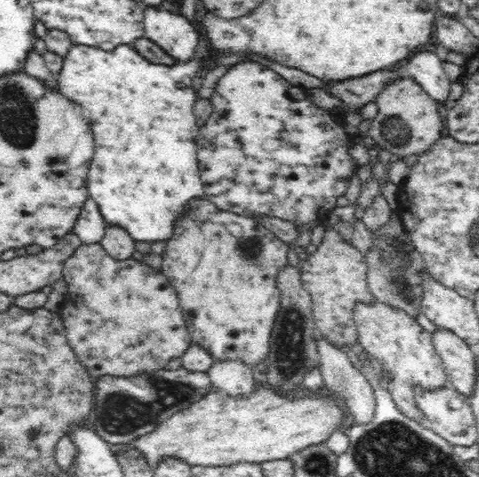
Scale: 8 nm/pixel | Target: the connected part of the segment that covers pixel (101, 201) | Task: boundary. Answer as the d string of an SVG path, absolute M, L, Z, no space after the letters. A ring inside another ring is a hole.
M120 44L110 52L95 46L72 45L56 76L58 90L90 114L90 128L96 140L96 158L92 160L88 186L84 193L98 205L106 224L124 228L135 242L167 241L172 238L176 220L195 200L204 199L197 159L199 126L192 107L198 96L192 79L199 63L192 58L175 65L155 64L144 59L133 44Z

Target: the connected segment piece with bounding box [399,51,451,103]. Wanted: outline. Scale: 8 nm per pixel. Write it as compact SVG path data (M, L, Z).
M421 51L411 55L399 72L415 80L434 100L447 102L451 82L435 52Z

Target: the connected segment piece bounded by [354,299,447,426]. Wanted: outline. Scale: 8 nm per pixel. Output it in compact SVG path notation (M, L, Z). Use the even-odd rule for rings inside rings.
M380 300L374 303L359 303L354 310L354 321L358 331L358 342L371 359L378 360L389 381L385 389L390 393L396 408L410 420L425 426L425 418L414 401L414 386L423 390L436 390L446 384L444 363L432 342L432 335L420 327L406 311L390 307Z

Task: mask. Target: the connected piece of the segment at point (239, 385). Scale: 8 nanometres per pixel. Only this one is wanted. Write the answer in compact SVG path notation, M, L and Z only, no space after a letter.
M215 360L206 373L218 391L234 398L246 396L258 386L250 365L244 364L242 360Z

